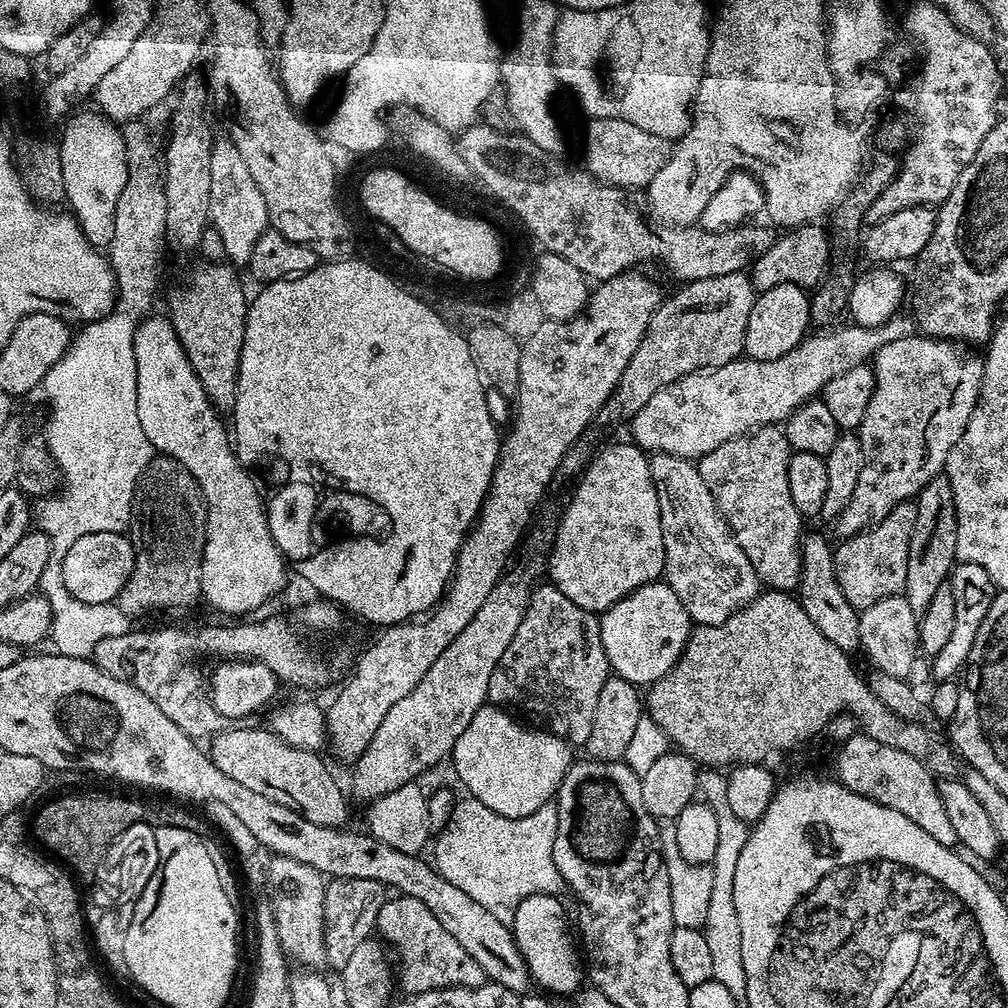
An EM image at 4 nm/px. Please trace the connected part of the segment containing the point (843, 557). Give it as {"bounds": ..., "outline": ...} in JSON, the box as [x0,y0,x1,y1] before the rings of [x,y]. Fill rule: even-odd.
{"bounds":[834,502,916,610],"outline":[[[909,502],[894,506],[882,522],[839,541],[834,548],[834,574],[846,602],[857,610],[874,606],[876,602],[899,596],[906,586],[906,558],[910,554],[910,534],[914,534],[916,505]]]}

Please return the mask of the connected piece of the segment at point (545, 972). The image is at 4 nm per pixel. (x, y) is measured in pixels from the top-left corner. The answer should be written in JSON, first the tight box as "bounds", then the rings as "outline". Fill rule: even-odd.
{"bounds":[510,892,586,994],"outline":[[[546,892],[530,894],[516,905],[510,916],[512,936],[522,954],[528,975],[535,983],[537,980],[545,988],[541,989],[548,994],[573,993],[581,987],[586,976],[577,941],[574,939],[573,933],[572,936],[568,933],[570,920],[569,917],[568,920],[564,917],[564,908],[560,905],[560,898],[559,895]]]}

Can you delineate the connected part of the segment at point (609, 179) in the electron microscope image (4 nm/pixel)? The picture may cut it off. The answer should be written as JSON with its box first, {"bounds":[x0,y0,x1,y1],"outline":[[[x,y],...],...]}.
{"bounds":[584,118,673,190],"outline":[[[592,118],[587,123],[588,133],[584,136],[584,152],[588,155],[586,168],[604,184],[625,190],[647,189],[654,174],[666,166],[672,154],[673,141],[650,134],[640,126],[634,126],[634,122],[626,122],[622,118]]]}

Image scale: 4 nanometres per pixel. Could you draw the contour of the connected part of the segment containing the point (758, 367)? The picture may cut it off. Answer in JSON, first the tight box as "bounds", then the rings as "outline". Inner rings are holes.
{"bounds":[630,314,914,458],"outline":[[[897,314],[876,328],[851,326],[852,328],[833,327],[831,330],[816,330],[805,336],[798,347],[790,350],[790,354],[777,360],[741,358],[732,360],[721,368],[713,368],[707,375],[683,376],[678,382],[658,390],[658,394],[654,394],[651,402],[642,406],[642,410],[638,410],[638,414],[630,422],[631,439],[652,454],[664,453],[685,458],[699,458],[710,450],[722,446],[722,442],[733,440],[735,436],[745,435],[761,426],[779,425],[806,401],[819,397],[826,384],[830,382],[830,378],[871,361],[882,346],[909,335],[913,331],[914,324],[909,317],[908,320],[904,314]]]}

